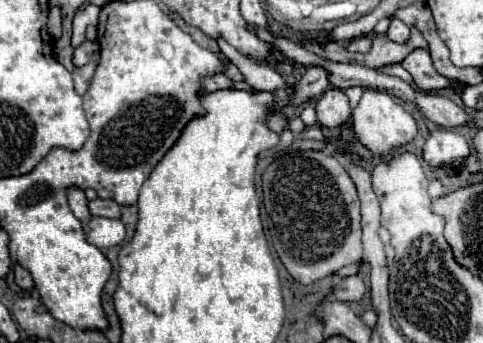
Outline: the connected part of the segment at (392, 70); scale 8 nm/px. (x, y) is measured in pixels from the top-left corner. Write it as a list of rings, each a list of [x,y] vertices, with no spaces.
[[[397,64],[397,66],[381,66],[379,68],[383,74],[389,74],[389,76],[397,76],[397,78],[401,78],[401,80],[405,80],[405,82],[413,82],[411,80],[411,76],[409,76],[409,72],[407,70],[403,70],[403,66],[401,64]]]

